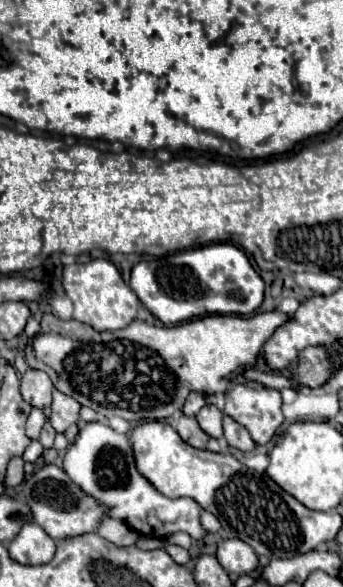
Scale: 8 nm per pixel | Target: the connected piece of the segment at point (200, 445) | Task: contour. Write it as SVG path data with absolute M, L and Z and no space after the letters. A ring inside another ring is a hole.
M181 415L181 417L179 417L179 423L177 423L177 433L181 435L181 439L183 439L185 443L189 443L189 445L195 447L195 449L207 449L207 451L221 453L221 447L219 447L219 443L217 443L217 439L209 437L209 435L199 427L199 423L197 423L193 417Z

